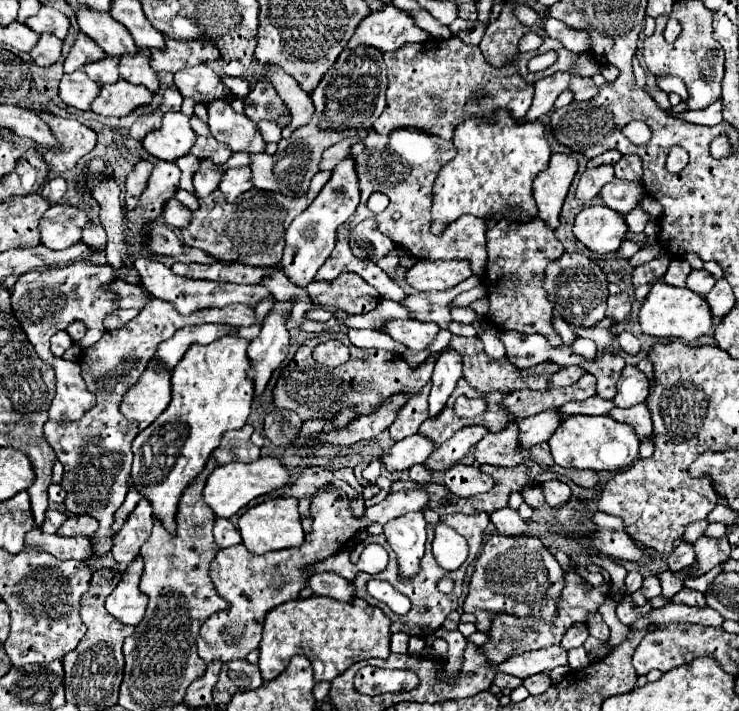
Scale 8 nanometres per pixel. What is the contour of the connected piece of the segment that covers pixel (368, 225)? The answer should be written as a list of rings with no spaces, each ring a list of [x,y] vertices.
[[[366,219],[352,229],[350,247],[358,259],[372,261],[372,263],[378,263],[384,255],[396,249],[396,245],[378,231],[378,225],[374,219]]]

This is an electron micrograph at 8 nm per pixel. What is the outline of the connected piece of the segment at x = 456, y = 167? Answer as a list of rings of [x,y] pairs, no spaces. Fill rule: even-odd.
[[[496,111],[492,117],[496,117],[494,123],[482,121],[478,117],[468,117],[464,123],[460,123],[454,131],[454,145],[458,149],[456,157],[440,169],[440,175],[436,179],[434,187],[434,207],[432,207],[432,233],[442,233],[444,227],[458,217],[470,213],[482,219],[490,219],[496,213],[502,213],[510,205],[518,205],[528,217],[536,217],[536,203],[532,201],[532,179],[536,173],[540,173],[544,167],[548,167],[550,159],[550,143],[546,139],[546,127],[542,121],[526,121],[518,123],[508,111]]]

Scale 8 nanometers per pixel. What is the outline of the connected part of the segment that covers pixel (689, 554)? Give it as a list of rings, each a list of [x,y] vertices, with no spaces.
[[[680,541],[676,549],[672,551],[672,555],[668,557],[670,571],[680,571],[686,565],[690,565],[692,561],[694,561],[694,549],[692,549],[692,543],[686,543],[686,541]]]

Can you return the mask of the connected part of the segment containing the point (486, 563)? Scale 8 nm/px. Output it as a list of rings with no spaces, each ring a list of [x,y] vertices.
[[[490,535],[484,543],[468,585],[468,595],[462,605],[464,613],[476,615],[476,627],[488,633],[498,613],[514,613],[514,617],[540,617],[552,621],[556,617],[556,601],[564,589],[564,571],[550,549],[534,535],[508,537]]]

